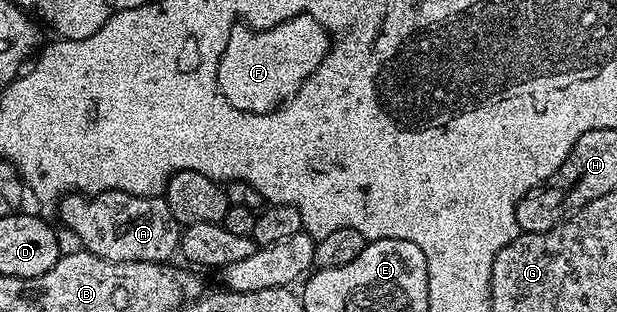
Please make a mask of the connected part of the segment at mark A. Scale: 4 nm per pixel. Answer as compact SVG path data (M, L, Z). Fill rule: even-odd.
M103 190L91 197L69 192L59 199L60 218L79 245L94 256L111 262L167 263L180 244L180 223L174 220L163 197L143 198L121 190Z

